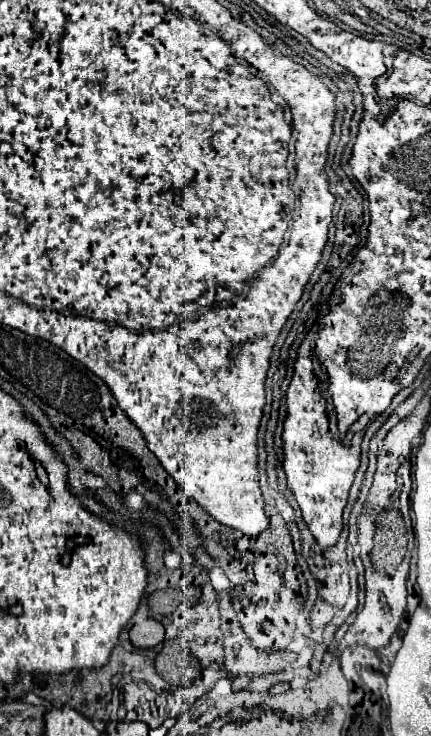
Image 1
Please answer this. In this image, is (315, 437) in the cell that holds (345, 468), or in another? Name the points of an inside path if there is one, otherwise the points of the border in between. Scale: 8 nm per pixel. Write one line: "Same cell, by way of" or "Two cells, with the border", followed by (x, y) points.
Same cell, by way of (327, 453)

